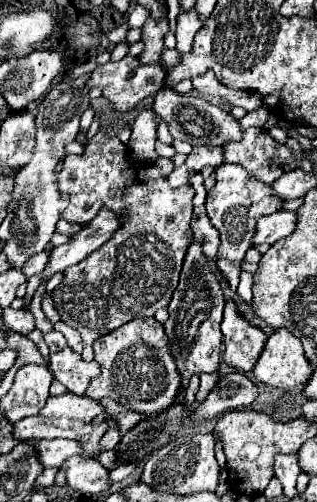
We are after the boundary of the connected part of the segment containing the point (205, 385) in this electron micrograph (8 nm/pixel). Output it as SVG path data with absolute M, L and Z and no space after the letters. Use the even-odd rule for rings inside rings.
M218 372L211 374L203 373L200 375L200 388L196 394L195 402L192 404L192 408L194 408L194 406L198 406L200 402L203 402L206 399L208 392L214 388L214 384L216 384L218 380Z

